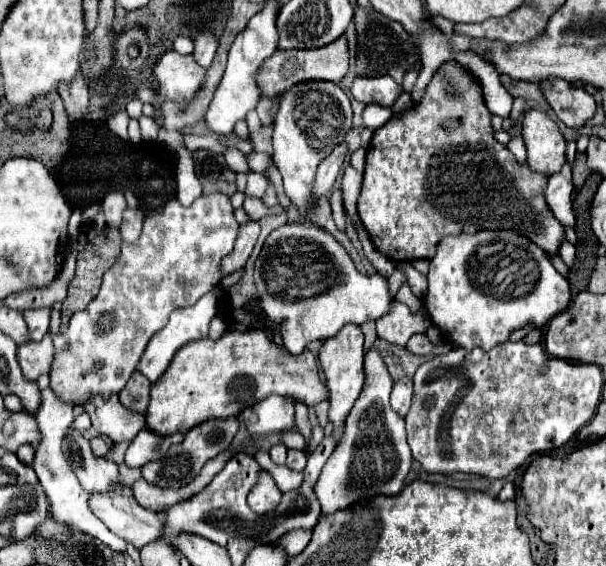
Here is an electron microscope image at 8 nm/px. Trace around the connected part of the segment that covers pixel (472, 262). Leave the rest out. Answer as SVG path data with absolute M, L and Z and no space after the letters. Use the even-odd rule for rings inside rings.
M476 231L474 235L450 235L446 239L442 239L442 243L438 243L436 247L436 255L430 259L430 271L428 271L428 291L424 295L424 309L428 311L430 315L430 321L442 331L442 337L446 341L450 341L452 345L456 347L462 347L462 349L474 349L474 347L482 347L484 351L490 351L492 347L496 347L498 343L504 343L508 341L510 333L516 331L516 329L524 329L528 325L536 327L536 329L542 329L552 317L560 315L562 311L568 309L570 305L570 285L566 281L566 277L562 277L550 263L548 255L538 249L536 243L530 243L530 239L526 239L524 235L518 235L516 231Z

